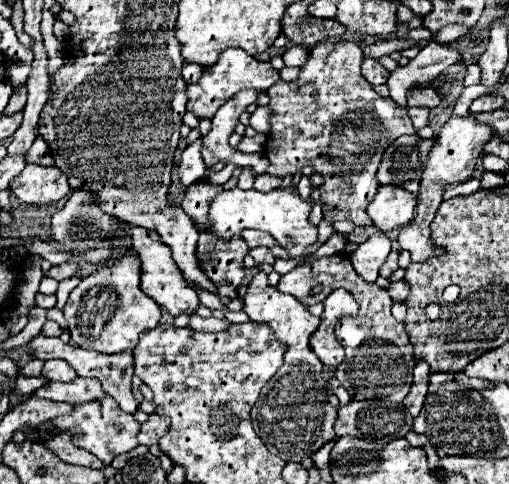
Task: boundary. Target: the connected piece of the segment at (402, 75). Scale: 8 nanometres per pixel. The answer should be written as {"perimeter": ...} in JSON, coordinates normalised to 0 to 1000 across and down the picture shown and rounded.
{"perimeter":[[[847,83],[811,124],[804,124],[800,136],[780,140],[768,149],[760,165],[764,202],[780,215],[800,223],[800,190],[815,174],[839,176],[851,161],[859,161],[878,136],[906,124],[906,112],[886,91],[866,91],[859,83]]]}

